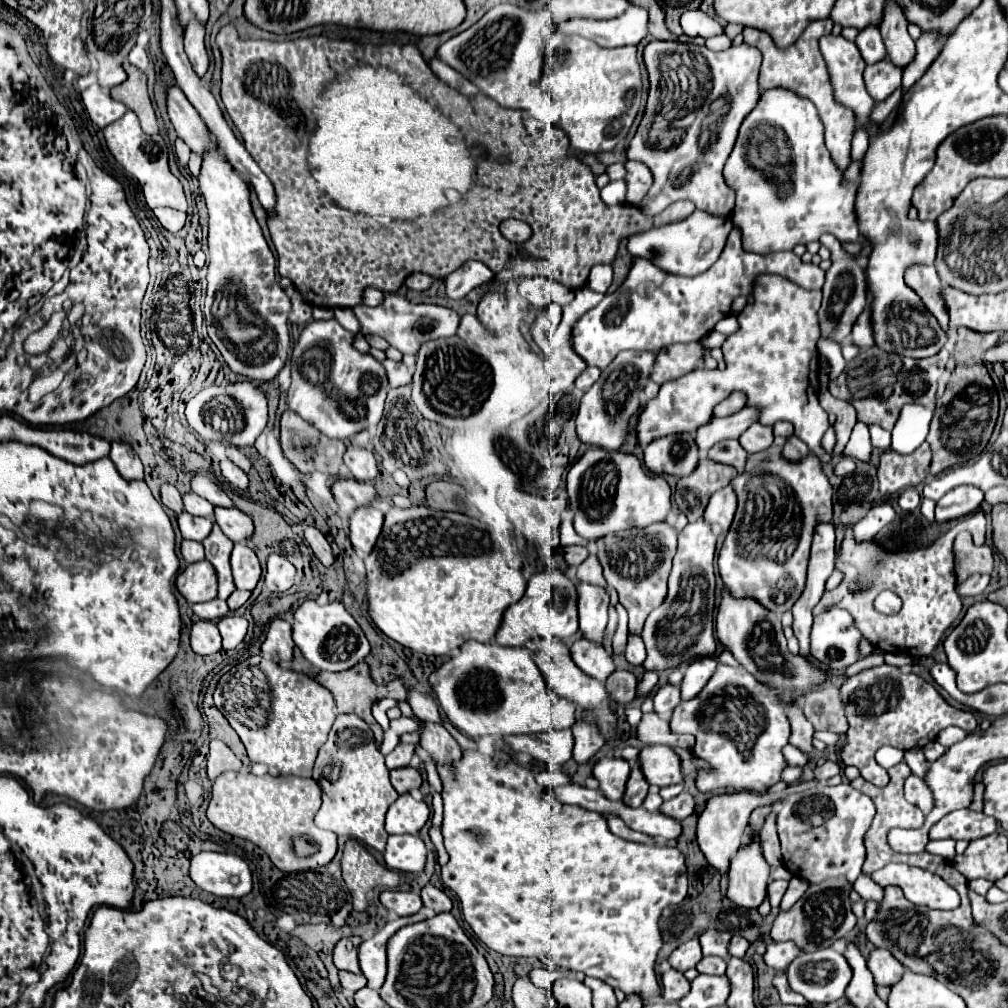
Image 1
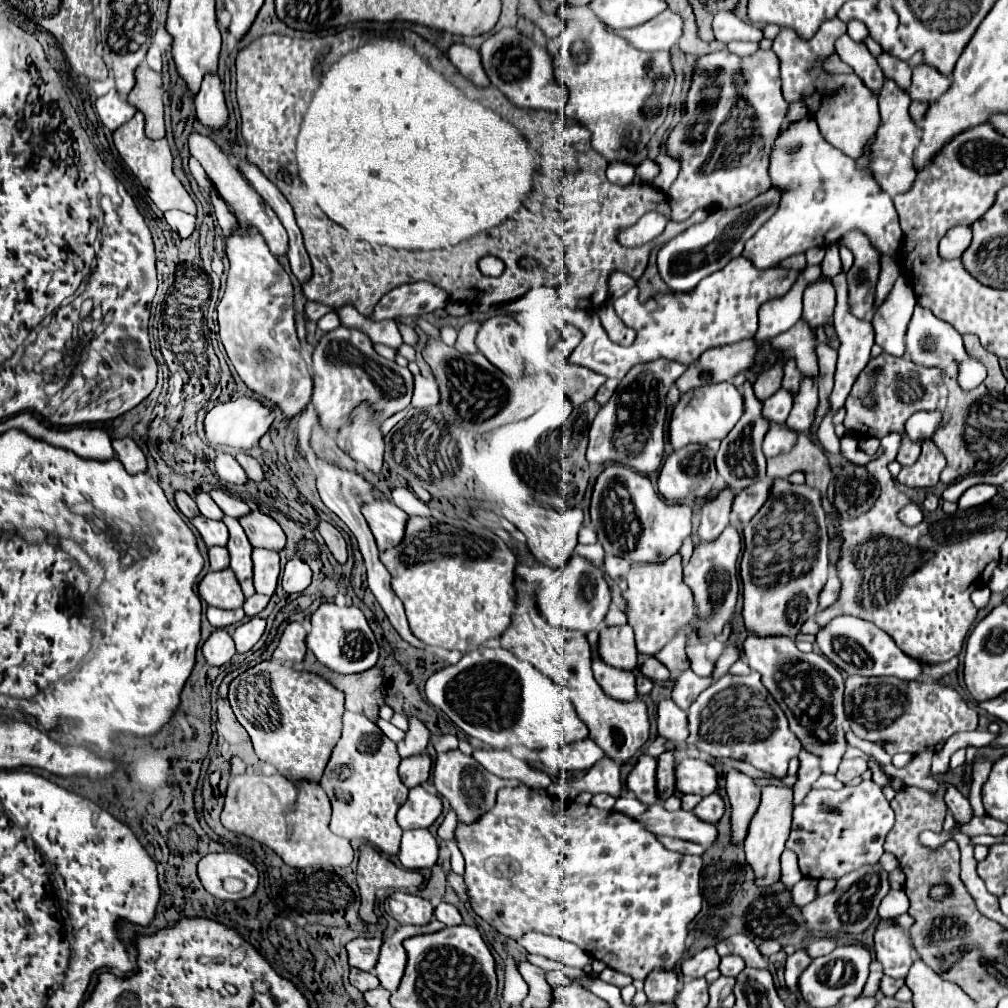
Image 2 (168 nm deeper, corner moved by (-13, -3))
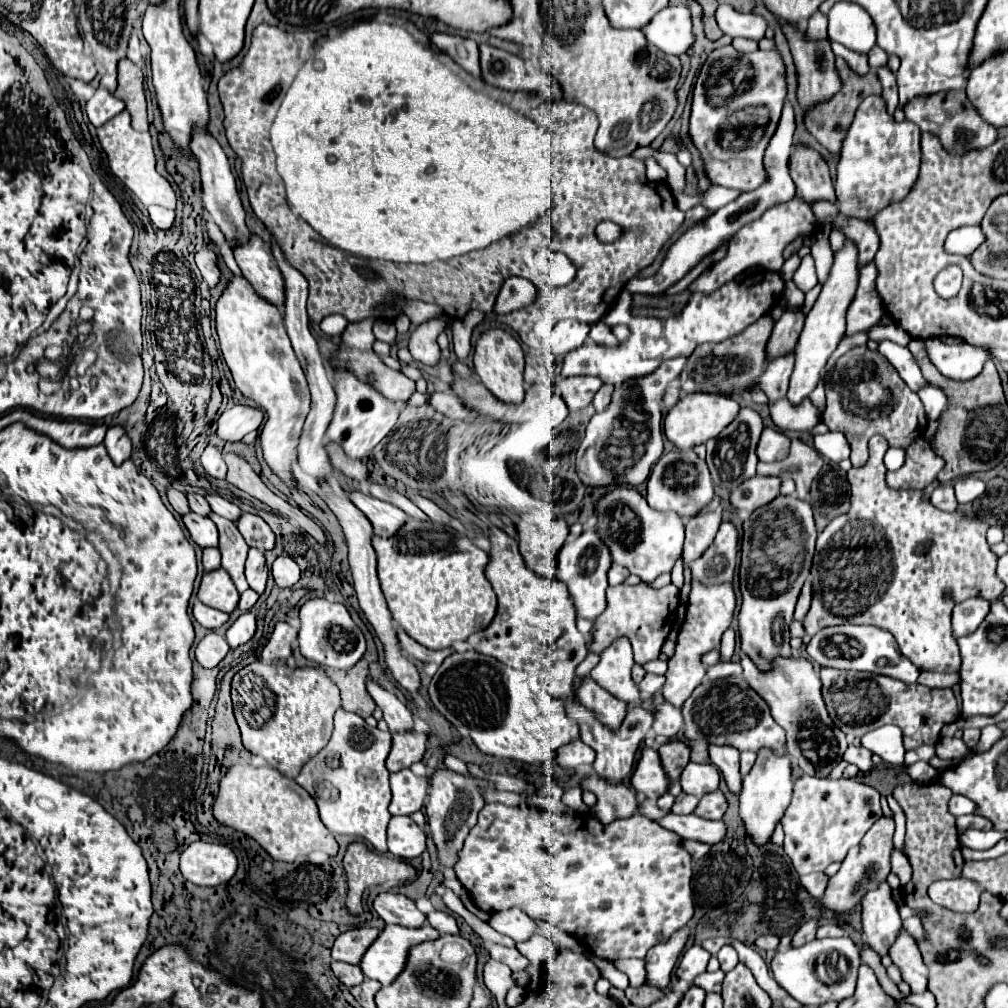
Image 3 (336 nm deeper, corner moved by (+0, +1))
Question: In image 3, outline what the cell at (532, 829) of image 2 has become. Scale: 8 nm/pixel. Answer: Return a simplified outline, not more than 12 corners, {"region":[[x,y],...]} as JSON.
{"region":[[494,802],[454,872],[598,958],[692,918],[692,858],[640,814]]}

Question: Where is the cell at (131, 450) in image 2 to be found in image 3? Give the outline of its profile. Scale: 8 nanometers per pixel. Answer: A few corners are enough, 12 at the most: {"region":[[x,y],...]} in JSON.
{"region":[[122,426],[108,428],[102,444],[120,466],[132,454]]}

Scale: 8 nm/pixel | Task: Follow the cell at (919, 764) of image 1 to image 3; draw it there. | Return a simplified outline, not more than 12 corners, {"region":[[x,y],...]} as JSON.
{"region":[[964,830],[958,840],[968,848],[992,848],[1006,836],[1000,830]]}

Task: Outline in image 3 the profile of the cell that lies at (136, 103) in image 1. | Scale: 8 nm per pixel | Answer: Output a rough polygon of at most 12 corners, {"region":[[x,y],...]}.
{"region":[[124,58],[114,92],[126,104],[134,130],[148,132],[144,72]]}

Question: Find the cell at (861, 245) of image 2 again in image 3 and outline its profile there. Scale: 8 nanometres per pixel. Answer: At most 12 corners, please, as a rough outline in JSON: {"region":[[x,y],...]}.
{"region":[[838,212],[830,224],[858,248],[858,268],[872,262],[872,222]]}

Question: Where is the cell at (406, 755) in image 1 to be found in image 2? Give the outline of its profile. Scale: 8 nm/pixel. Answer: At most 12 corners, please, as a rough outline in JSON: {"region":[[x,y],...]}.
{"region":[[407,716],[409,730],[397,744],[401,758],[421,754],[429,744],[427,726]]}

